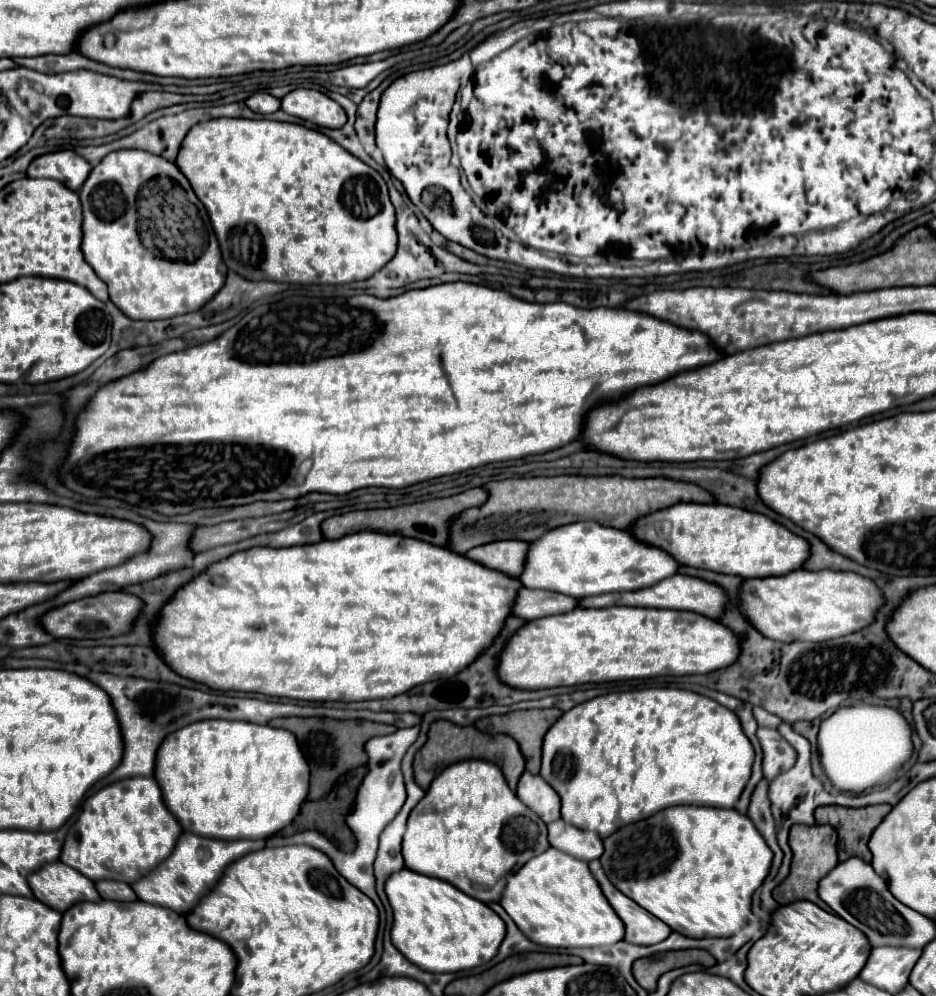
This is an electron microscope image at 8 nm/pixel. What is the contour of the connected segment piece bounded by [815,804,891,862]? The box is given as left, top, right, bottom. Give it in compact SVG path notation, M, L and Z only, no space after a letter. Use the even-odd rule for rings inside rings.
M889 804L865 806L865 808L819 806L815 810L815 820L817 824L829 824L837 828L841 862L851 856L859 856L865 862L871 862L871 852L867 848L867 842L889 810L891 810Z

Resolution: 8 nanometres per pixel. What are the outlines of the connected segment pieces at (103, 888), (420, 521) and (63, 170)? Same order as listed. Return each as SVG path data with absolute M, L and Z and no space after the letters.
M99 880L95 882L99 894L107 900L121 900L121 902L133 902L137 900L137 894L133 888L125 882L115 882L115 880Z
M471 488L467 492L461 492L451 498L439 498L439 500L427 500L421 504L409 504L409 506L397 506L397 508L379 508L379 510L357 510L357 512L347 512L341 516L331 516L321 524L321 530L325 538L343 538L345 534L361 532L361 530L377 530L385 534L401 534L425 542L433 542L437 546L447 546L449 544L449 528L453 524L451 518L459 516L463 510L471 506L479 506L487 500L487 490L485 488Z
M71 150L43 154L27 168L29 178L51 178L65 184L69 190L79 190L91 172L89 162Z

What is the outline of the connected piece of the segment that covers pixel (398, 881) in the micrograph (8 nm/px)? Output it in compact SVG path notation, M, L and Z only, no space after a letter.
M403 868L387 880L385 892L395 918L391 940L421 970L459 972L481 966L497 954L505 938L505 922L497 912L445 880Z

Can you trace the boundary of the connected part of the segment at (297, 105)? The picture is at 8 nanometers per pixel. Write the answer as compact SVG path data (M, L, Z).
M299 88L289 92L283 100L281 100L281 108L287 114L293 114L297 118L309 120L317 126L325 126L325 128L341 128L347 120L345 110L331 100L329 96L317 92L317 90L307 90L307 88Z

